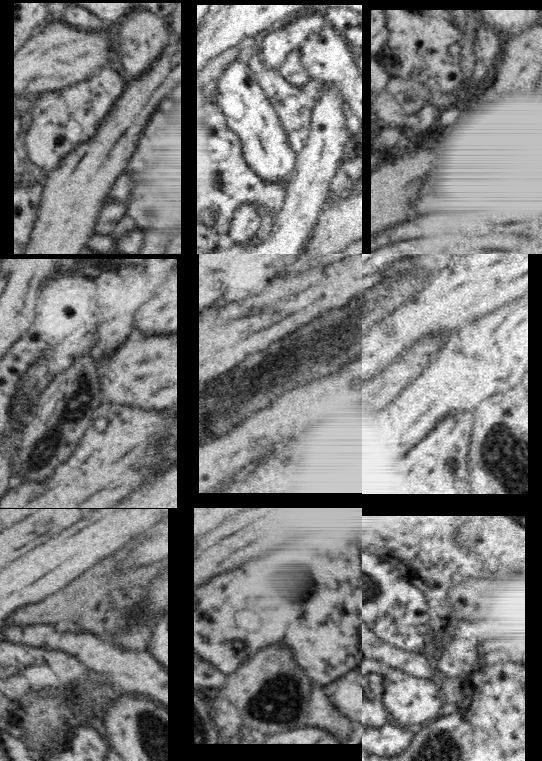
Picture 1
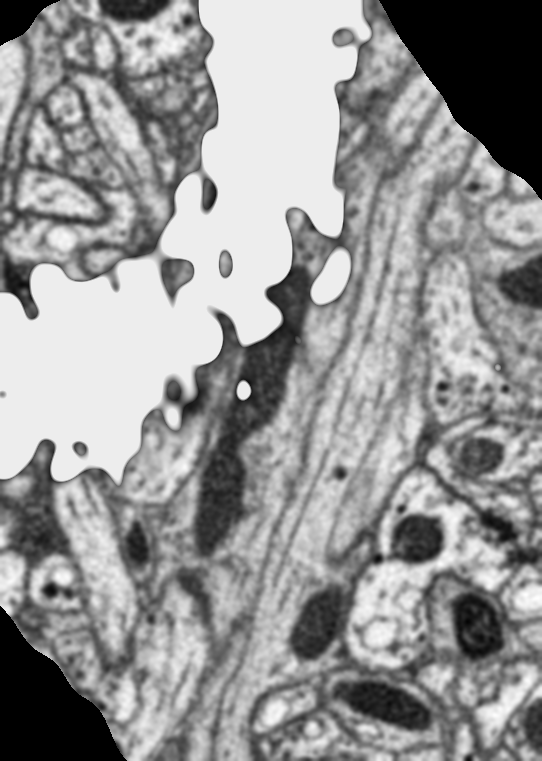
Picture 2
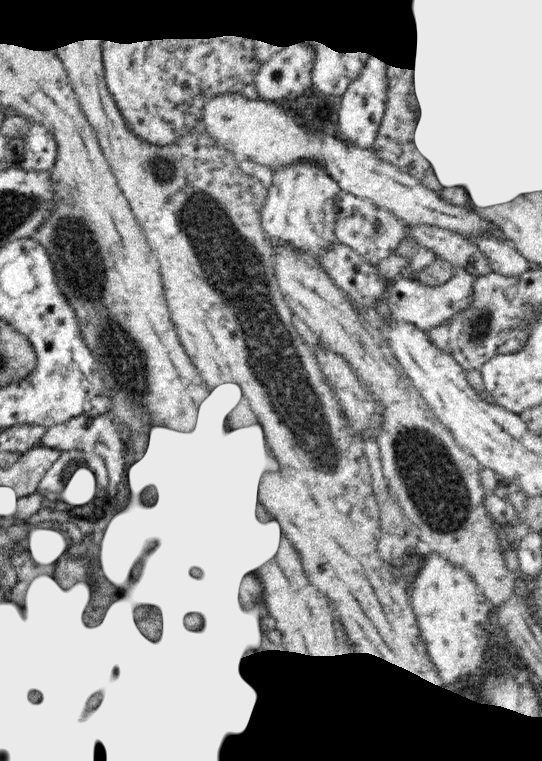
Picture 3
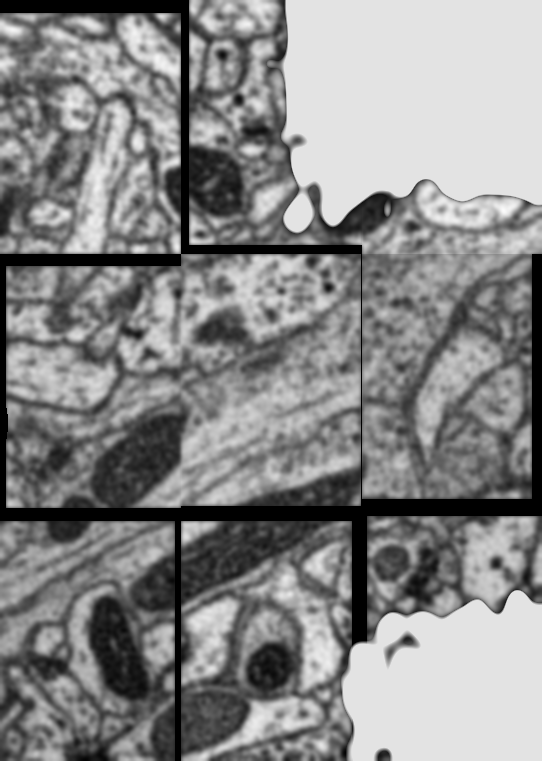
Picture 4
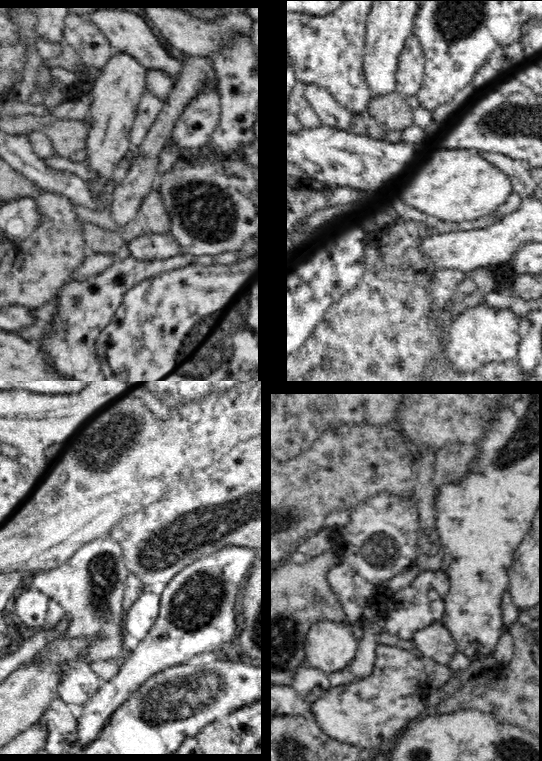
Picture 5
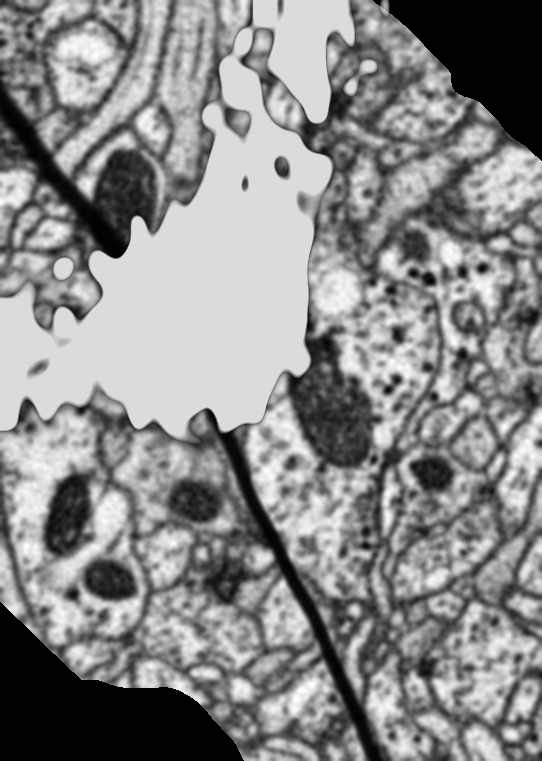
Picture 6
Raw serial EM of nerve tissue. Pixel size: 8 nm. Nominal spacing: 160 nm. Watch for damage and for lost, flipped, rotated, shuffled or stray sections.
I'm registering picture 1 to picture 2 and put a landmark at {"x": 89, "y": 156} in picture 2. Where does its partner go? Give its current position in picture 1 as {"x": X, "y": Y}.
{"x": 292, "y": 97}

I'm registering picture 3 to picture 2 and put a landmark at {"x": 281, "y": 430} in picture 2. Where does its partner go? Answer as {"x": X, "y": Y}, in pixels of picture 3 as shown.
{"x": 229, "y": 353}

